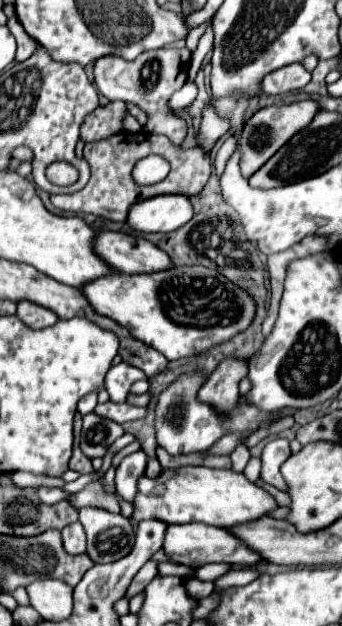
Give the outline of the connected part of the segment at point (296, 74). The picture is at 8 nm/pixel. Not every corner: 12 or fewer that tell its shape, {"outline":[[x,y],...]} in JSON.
{"outline":[[302,64],[282,66],[260,82],[262,94],[304,88],[310,72]]}

